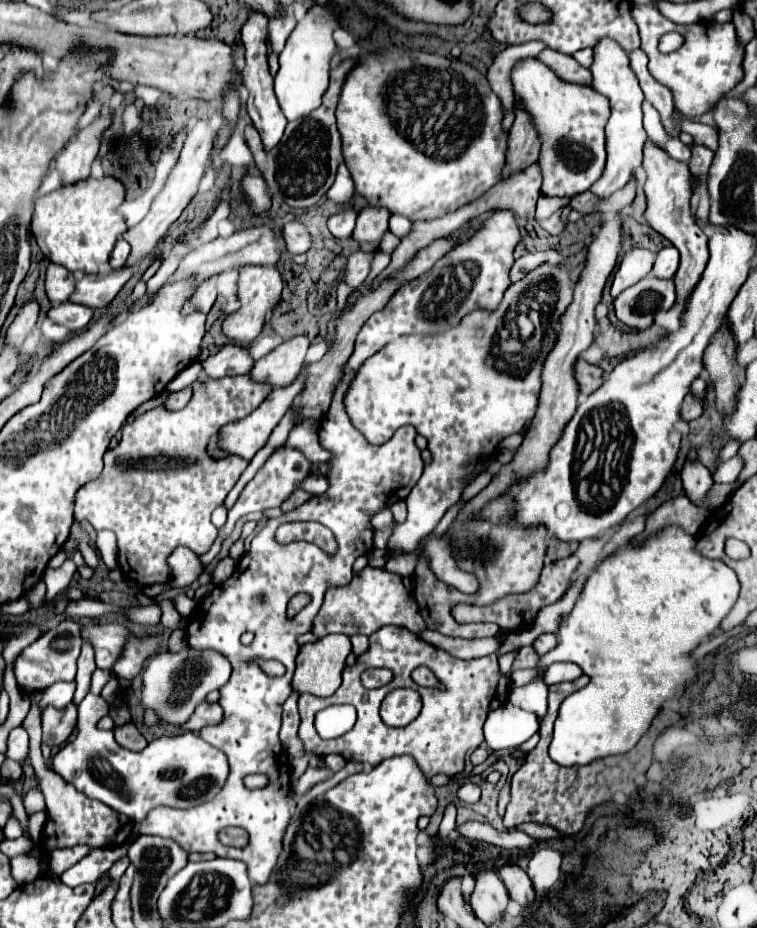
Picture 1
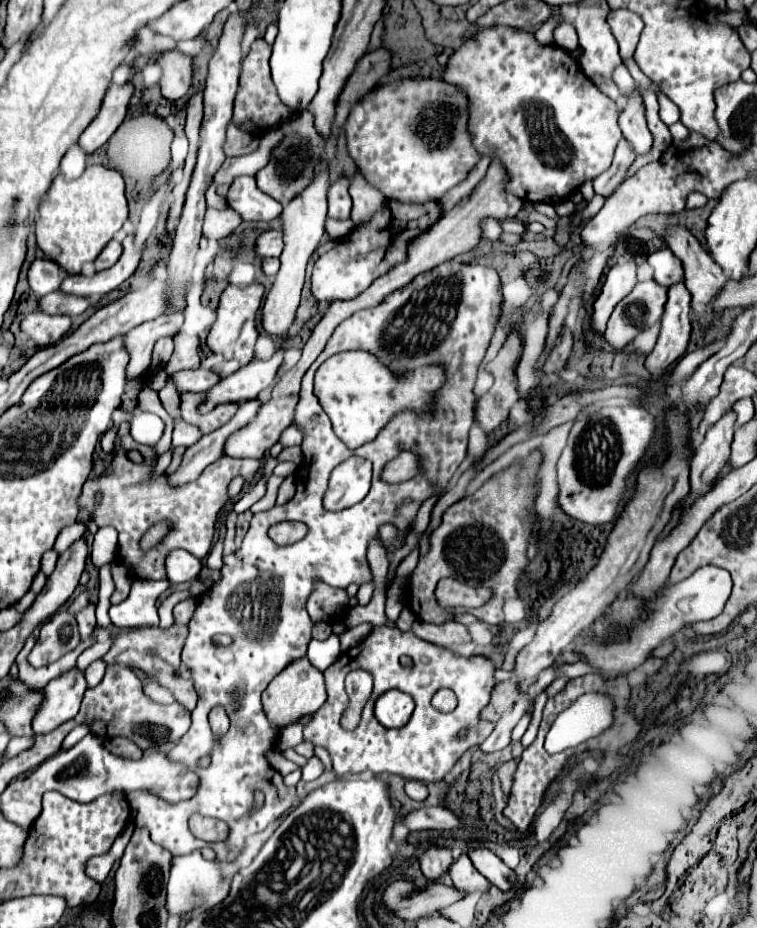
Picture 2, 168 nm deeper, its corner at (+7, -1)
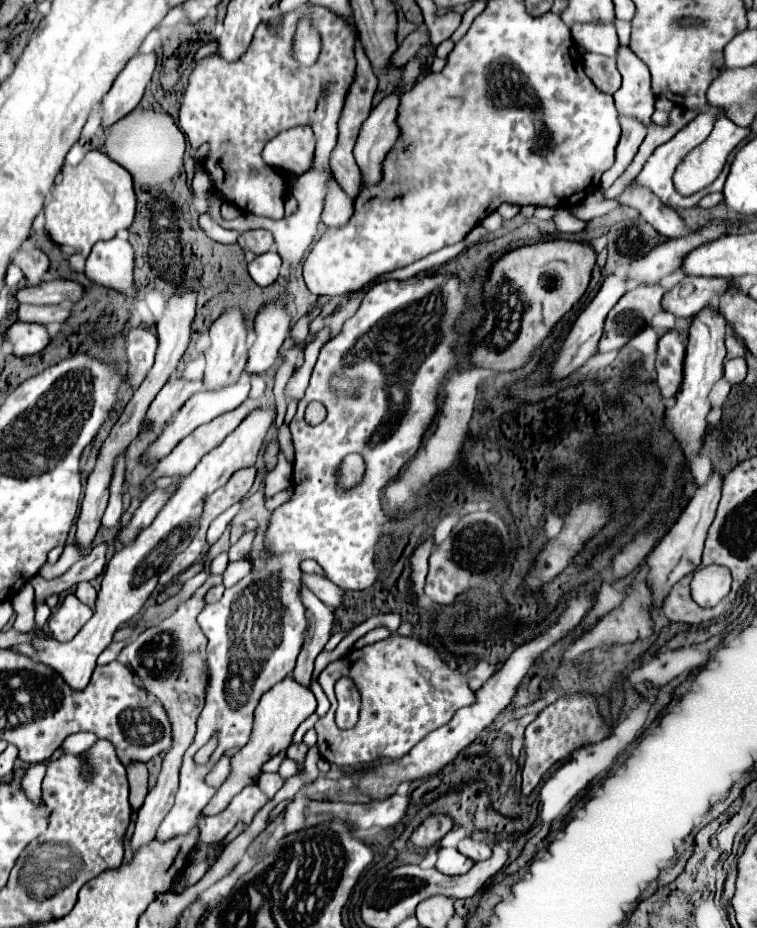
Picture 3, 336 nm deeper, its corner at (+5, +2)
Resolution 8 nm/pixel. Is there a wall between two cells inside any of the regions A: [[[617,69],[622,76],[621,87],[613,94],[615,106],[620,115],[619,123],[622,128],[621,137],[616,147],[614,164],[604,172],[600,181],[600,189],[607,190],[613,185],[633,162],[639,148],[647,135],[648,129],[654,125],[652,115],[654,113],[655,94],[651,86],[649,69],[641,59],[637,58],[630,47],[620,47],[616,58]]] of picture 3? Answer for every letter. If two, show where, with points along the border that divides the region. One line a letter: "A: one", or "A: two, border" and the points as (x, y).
A: two, border (620, 116), (623, 115), (636, 119), (647, 129)

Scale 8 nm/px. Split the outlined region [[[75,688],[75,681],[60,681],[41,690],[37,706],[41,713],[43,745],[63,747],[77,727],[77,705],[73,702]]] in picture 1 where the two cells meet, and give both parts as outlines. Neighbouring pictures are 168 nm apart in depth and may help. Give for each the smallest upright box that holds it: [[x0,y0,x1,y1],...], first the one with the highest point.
[[37,681,75,713],[41,701,77,748]]

